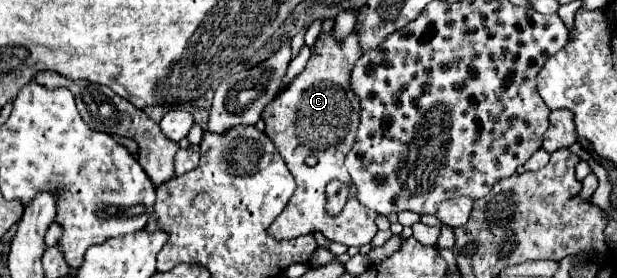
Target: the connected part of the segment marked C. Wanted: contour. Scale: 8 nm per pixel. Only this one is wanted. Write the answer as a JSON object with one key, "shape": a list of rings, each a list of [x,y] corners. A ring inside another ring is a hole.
{"shape":[[[334,30],[322,34],[316,40],[314,50],[318,52],[318,56],[312,56],[306,68],[262,112],[262,118],[266,120],[264,132],[274,142],[296,180],[294,196],[290,198],[282,214],[268,226],[268,234],[276,240],[286,240],[318,230],[328,240],[360,248],[372,242],[378,226],[374,222],[376,212],[370,212],[368,208],[358,204],[356,188],[344,166],[344,158],[354,144],[362,114],[360,100],[350,88],[350,72],[354,68],[354,62],[362,56],[362,48],[358,48],[358,32],[350,32],[344,40],[336,40]],[[310,156],[318,160],[316,166],[306,164]],[[332,180],[340,180],[350,188],[350,198],[338,216],[328,216],[324,210],[326,186]]]}

